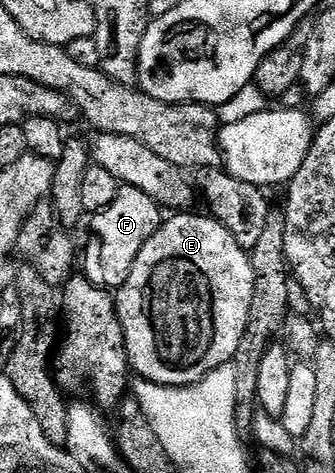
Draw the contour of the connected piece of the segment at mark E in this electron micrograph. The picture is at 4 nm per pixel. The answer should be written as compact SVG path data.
M181 211L170 216L170 221L162 220L161 228L139 251L127 283L115 293L129 368L140 380L156 385L183 387L202 381L211 371L232 362L247 330L256 279L250 254L216 217L197 212Z

